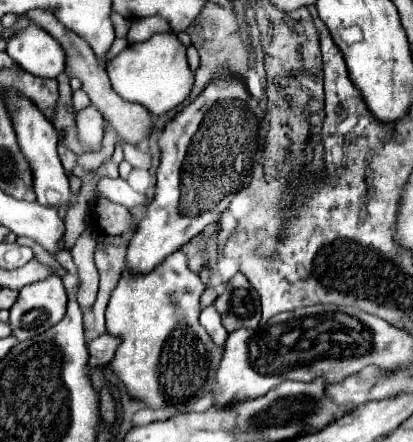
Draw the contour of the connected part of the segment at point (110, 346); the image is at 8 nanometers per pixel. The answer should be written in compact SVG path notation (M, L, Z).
M102 334L100 338L92 340L92 342L88 344L88 352L90 352L88 366L90 366L90 368L106 366L106 364L112 360L118 344L120 344L120 340L114 338L114 336L110 336L110 334Z

